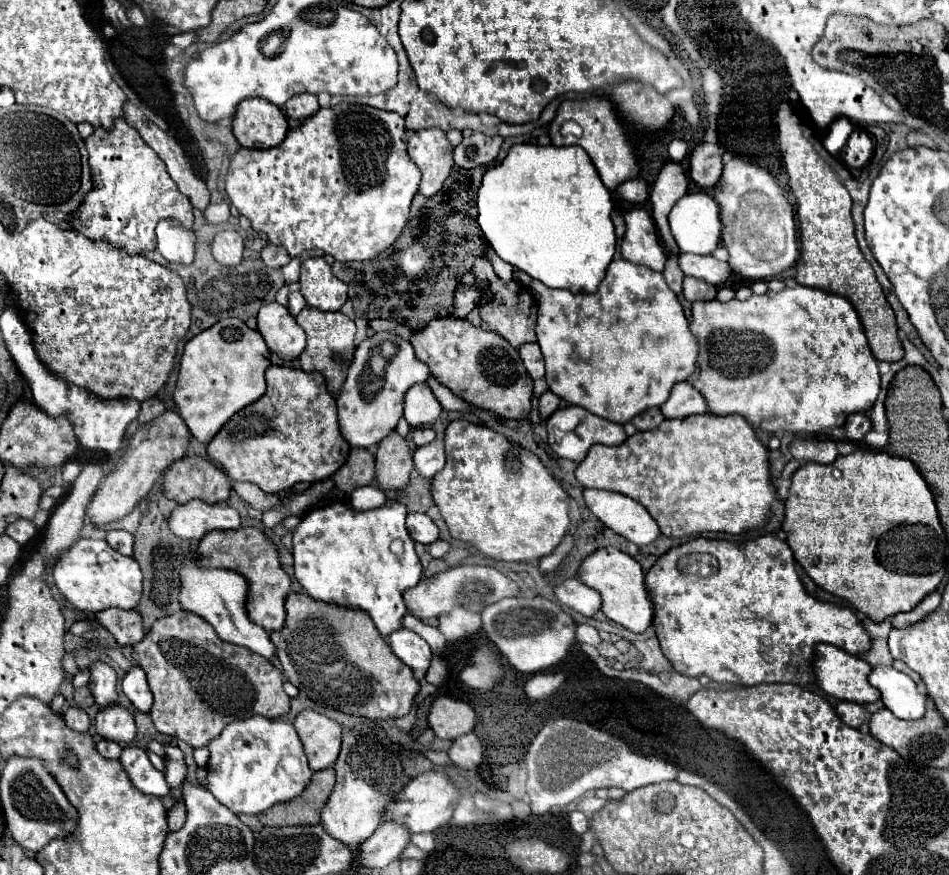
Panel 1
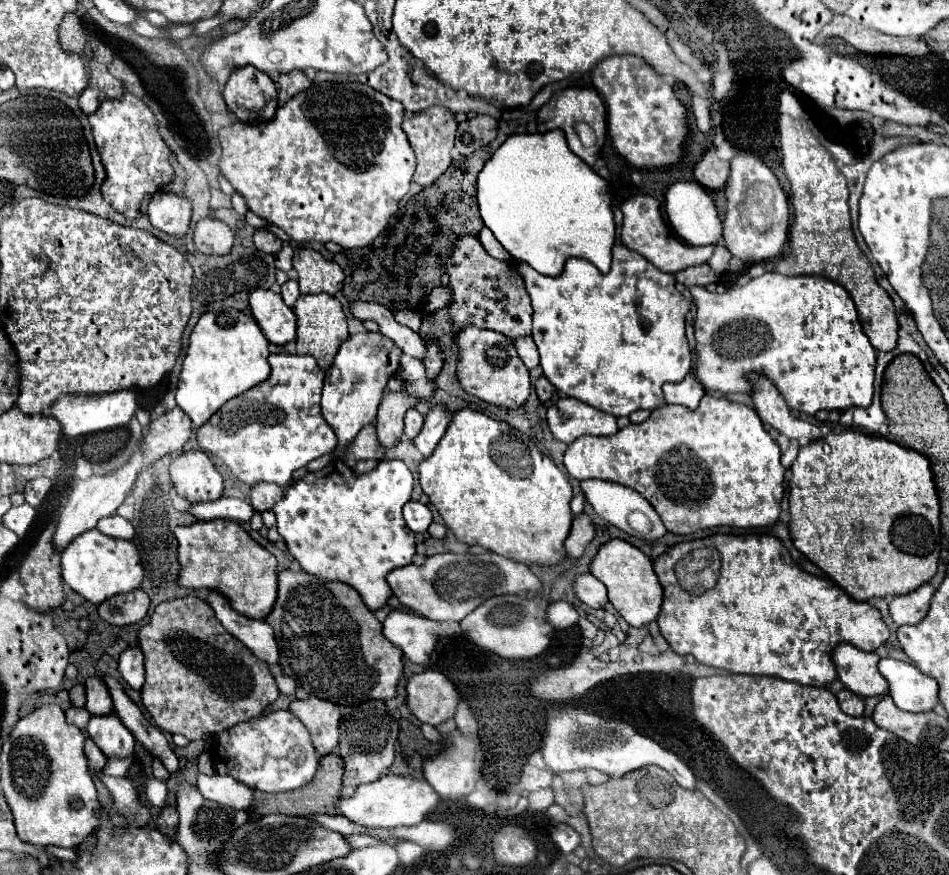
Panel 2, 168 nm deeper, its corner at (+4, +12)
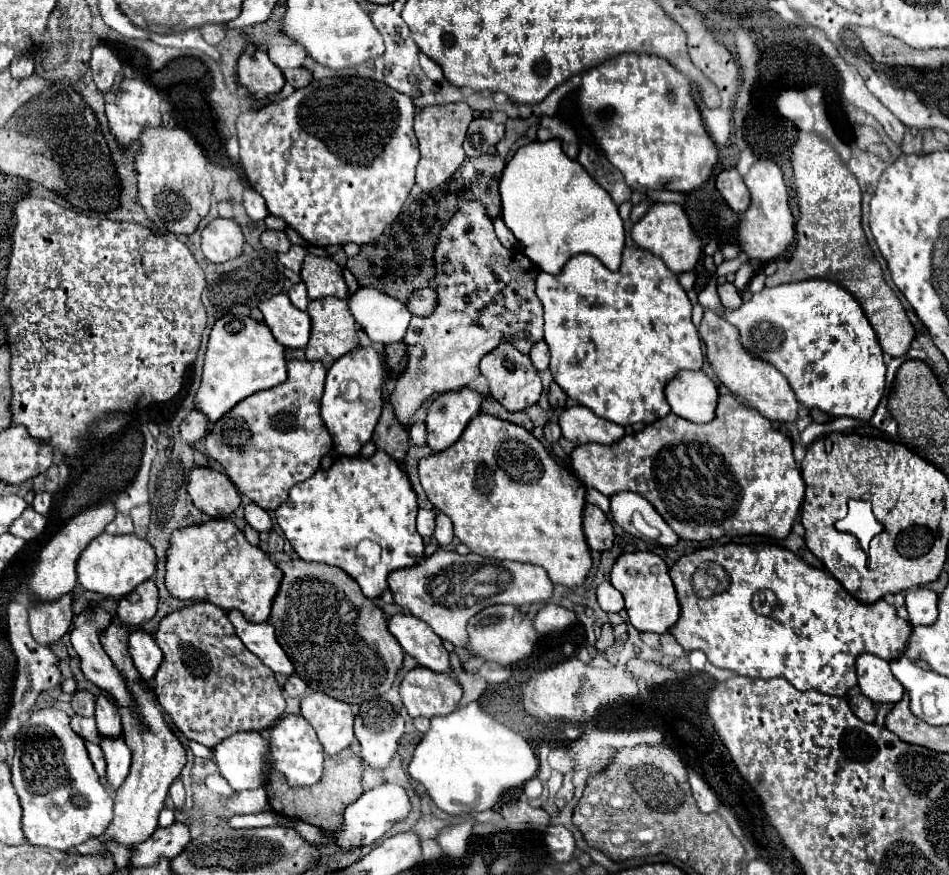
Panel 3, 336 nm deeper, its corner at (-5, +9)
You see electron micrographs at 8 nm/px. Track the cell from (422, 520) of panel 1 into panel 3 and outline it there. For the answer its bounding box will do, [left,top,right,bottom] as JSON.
[417,509,435,537]

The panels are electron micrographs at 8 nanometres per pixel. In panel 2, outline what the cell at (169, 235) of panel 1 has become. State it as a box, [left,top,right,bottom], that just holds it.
[148,190,192,236]

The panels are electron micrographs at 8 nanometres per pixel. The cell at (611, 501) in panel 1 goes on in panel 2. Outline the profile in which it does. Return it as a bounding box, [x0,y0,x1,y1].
[582,480,666,540]

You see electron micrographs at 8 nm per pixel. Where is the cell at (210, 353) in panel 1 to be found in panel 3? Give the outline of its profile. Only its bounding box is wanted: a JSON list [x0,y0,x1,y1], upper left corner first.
[195,315,285,423]

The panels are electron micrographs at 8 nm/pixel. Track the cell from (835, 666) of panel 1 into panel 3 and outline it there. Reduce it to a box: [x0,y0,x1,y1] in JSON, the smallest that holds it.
[857,655,903,703]

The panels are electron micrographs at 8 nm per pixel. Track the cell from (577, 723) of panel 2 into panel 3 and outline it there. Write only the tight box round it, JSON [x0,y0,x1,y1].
[689,771,719,813]

